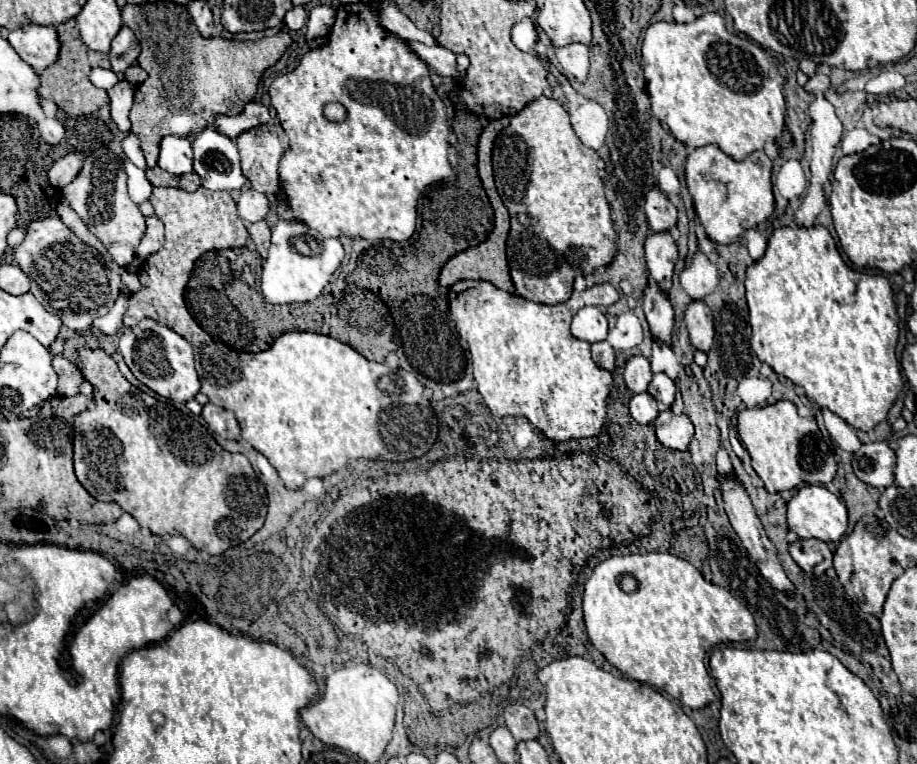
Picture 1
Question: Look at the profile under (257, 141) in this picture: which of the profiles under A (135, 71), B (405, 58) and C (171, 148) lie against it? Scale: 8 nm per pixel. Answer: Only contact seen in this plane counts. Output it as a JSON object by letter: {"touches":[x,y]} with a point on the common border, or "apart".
{"A":"apart","B":{"touches":[282,153]},"C":"apart"}

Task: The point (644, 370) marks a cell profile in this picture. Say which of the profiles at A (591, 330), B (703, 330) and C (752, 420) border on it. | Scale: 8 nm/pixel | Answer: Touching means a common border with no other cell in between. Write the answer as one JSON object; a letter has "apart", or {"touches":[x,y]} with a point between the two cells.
{"A":"apart","B":"apart","C":"apart"}

